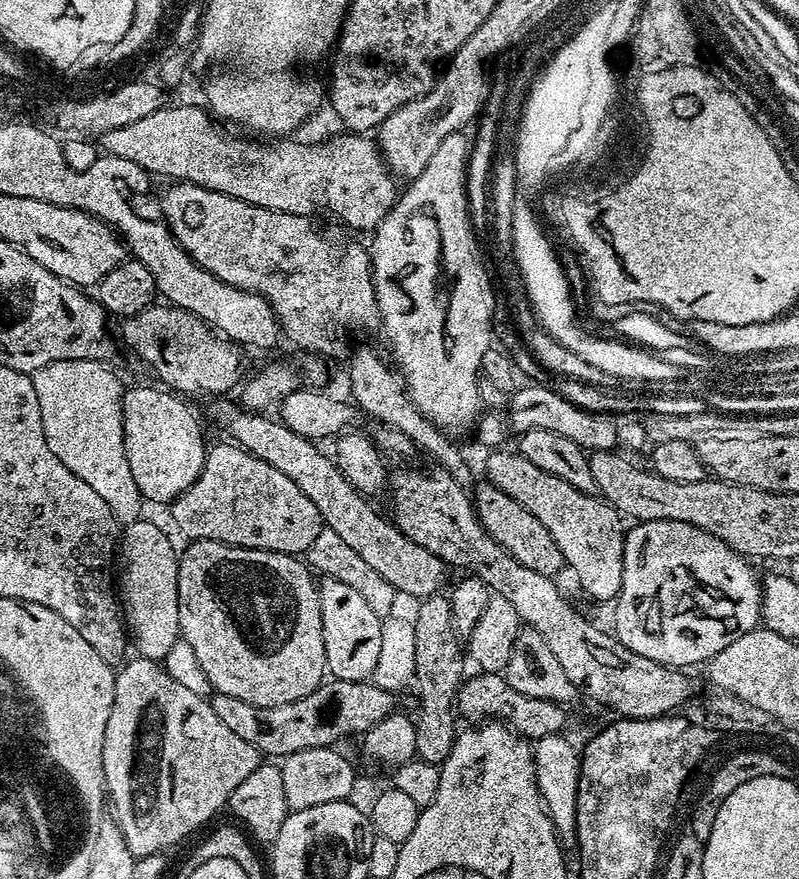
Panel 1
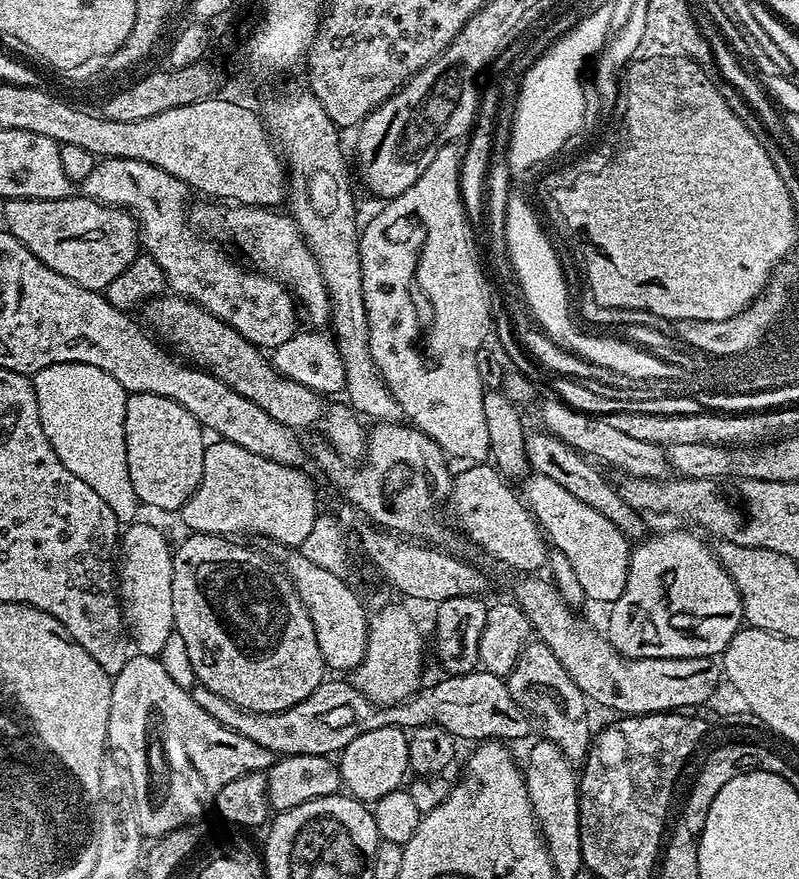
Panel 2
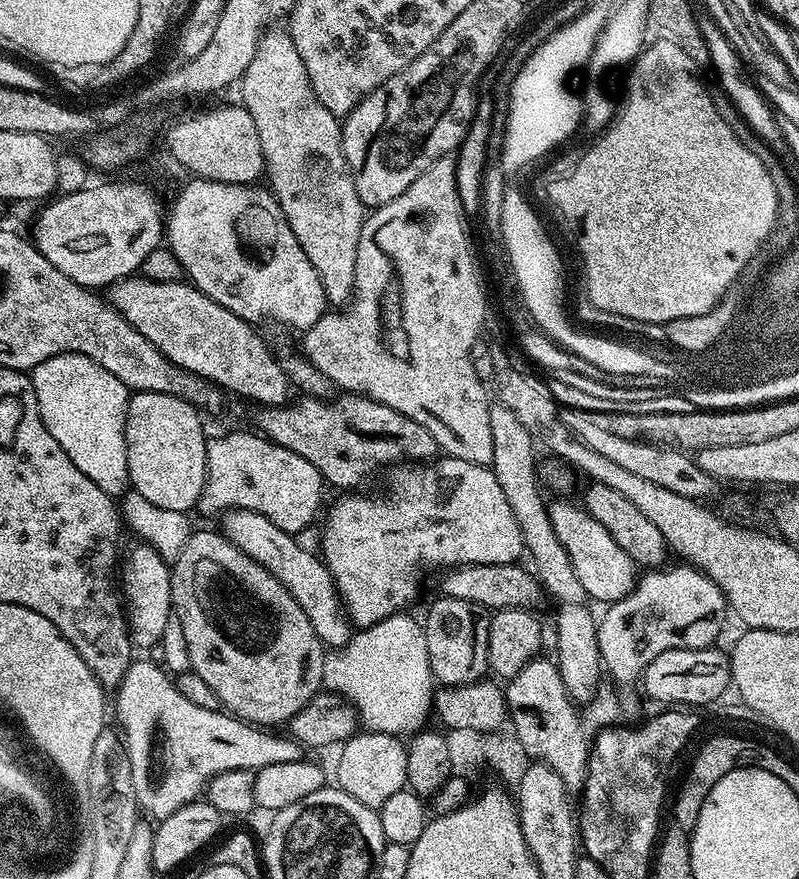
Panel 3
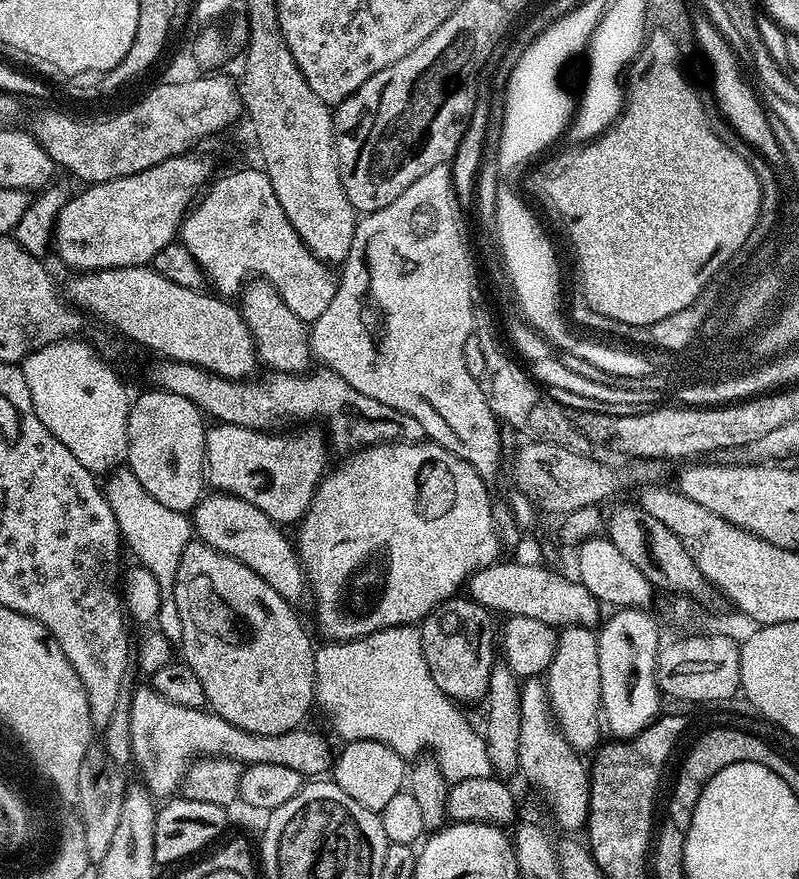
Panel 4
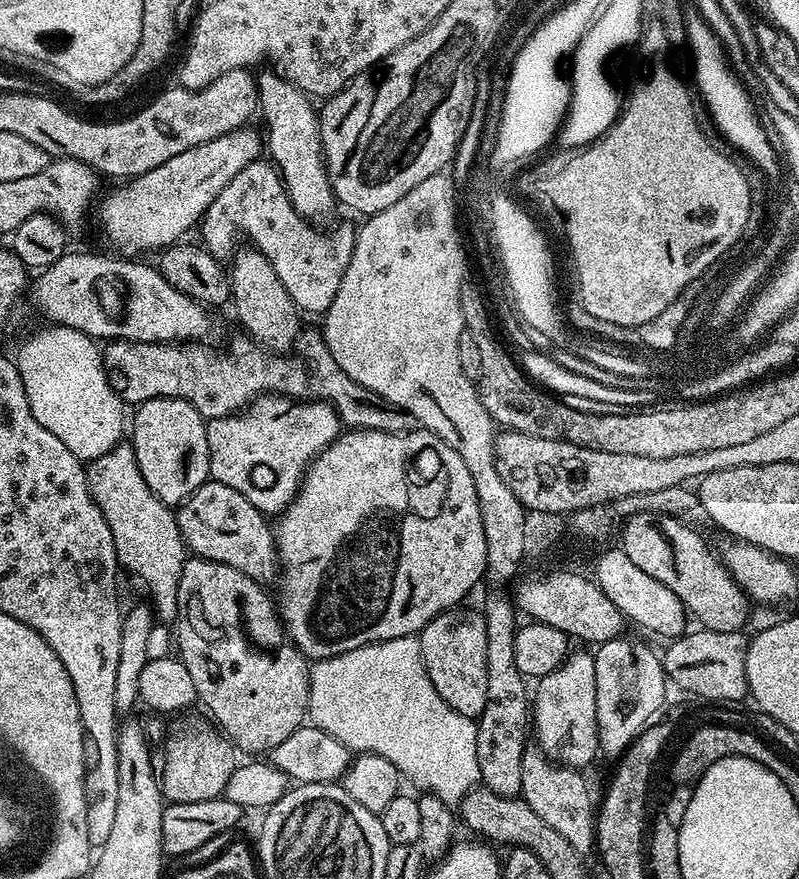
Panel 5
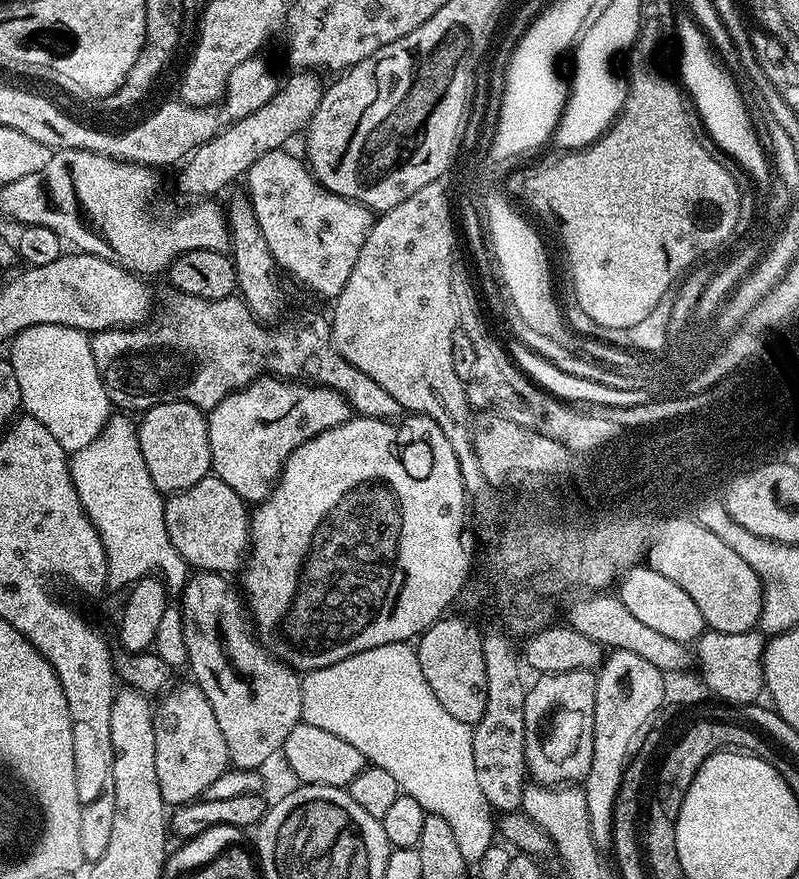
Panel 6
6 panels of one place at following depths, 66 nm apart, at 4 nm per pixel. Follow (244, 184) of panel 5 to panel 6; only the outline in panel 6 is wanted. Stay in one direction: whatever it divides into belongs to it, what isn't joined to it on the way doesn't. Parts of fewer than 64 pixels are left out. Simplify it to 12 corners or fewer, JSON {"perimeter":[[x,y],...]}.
{"perimeter":[[288,150],[246,191],[277,265],[340,296],[372,209],[328,192]]}

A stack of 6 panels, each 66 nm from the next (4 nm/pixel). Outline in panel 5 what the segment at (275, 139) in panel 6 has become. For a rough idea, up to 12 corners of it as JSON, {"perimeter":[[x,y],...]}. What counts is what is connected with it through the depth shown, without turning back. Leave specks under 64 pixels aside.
{"perimeter":[[251,127],[131,177],[100,208],[120,254],[185,239],[238,170]]}

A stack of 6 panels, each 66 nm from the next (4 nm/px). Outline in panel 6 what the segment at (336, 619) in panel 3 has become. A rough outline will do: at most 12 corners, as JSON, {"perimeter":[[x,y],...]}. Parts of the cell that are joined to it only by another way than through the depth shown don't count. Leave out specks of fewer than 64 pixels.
{"perimeter":[[216,475],[164,501],[189,569],[232,574],[250,508]]}

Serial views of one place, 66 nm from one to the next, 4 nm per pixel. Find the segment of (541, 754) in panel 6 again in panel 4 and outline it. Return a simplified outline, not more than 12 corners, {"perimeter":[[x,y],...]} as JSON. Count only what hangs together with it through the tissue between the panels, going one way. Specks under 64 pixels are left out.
{"perimeter":[[559,629],[546,673],[556,727],[581,754],[601,743],[597,633]]}

